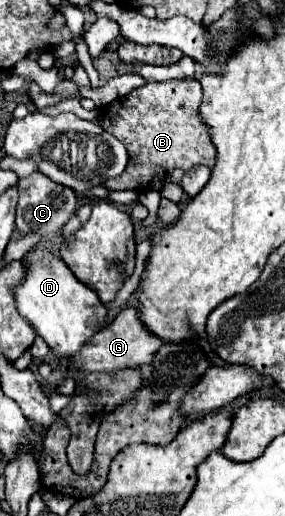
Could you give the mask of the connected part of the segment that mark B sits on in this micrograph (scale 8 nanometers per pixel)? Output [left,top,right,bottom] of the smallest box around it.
[100,78,216,192]

